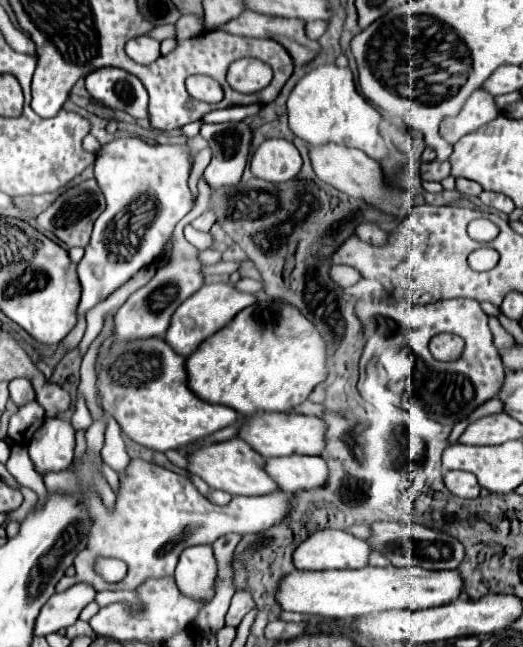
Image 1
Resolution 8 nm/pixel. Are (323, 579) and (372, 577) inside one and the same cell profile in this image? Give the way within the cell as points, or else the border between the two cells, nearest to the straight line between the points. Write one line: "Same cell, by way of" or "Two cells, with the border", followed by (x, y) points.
Same cell, by way of (348, 578)

